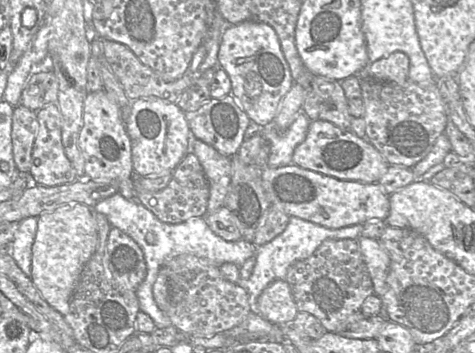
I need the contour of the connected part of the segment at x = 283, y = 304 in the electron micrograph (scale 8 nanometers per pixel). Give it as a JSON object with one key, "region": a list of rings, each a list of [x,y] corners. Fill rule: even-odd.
{"region":[[[276,280],[260,294],[255,311],[264,319],[276,324],[291,324],[299,312],[288,282]]]}

